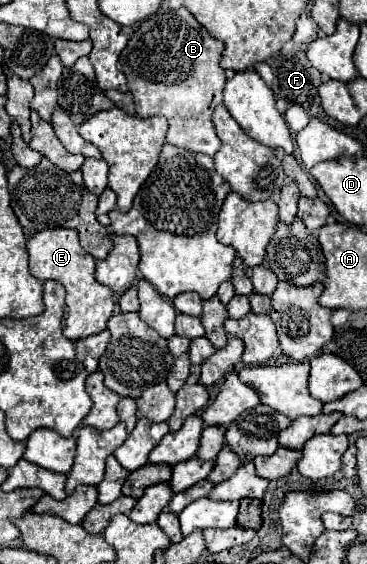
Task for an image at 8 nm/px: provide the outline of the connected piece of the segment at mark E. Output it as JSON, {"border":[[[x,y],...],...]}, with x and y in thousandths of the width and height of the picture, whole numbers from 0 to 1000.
{"border":[[[180,404],[114,408],[76,426],[71,443],[76,443],[82,486],[104,496],[142,493],[142,496],[163,500],[180,514],[180,560],[174,560],[174,574],[169,574],[174,596],[191,599],[196,606],[207,606],[218,599],[278,589],[311,550],[305,514],[256,493],[262,461],[256,461],[256,454],[229,447],[229,440],[218,436],[213,415],[202,408],[180,408]]]}

